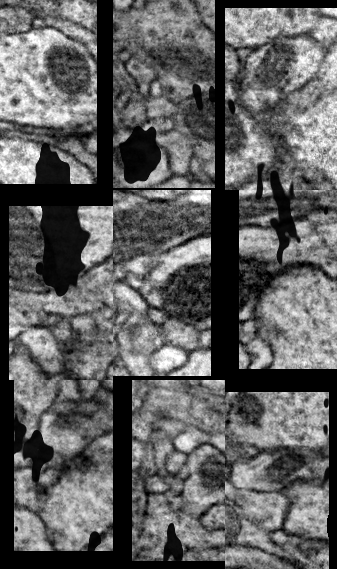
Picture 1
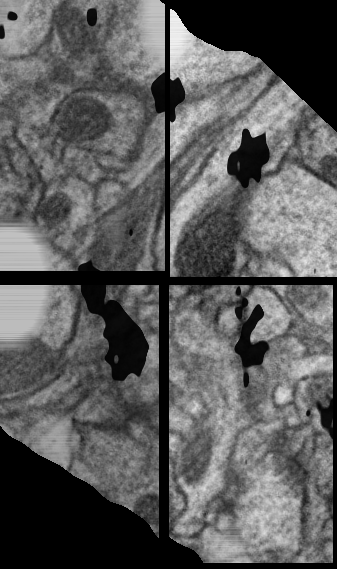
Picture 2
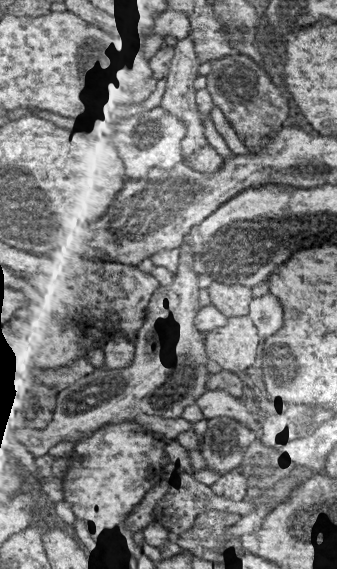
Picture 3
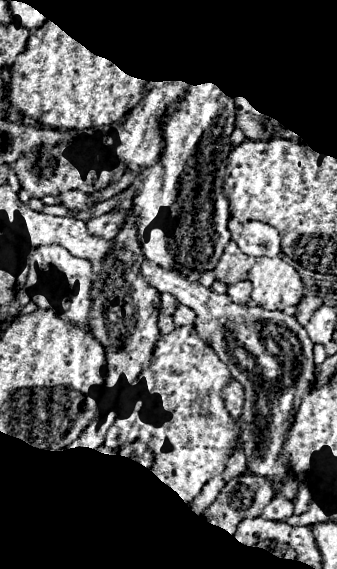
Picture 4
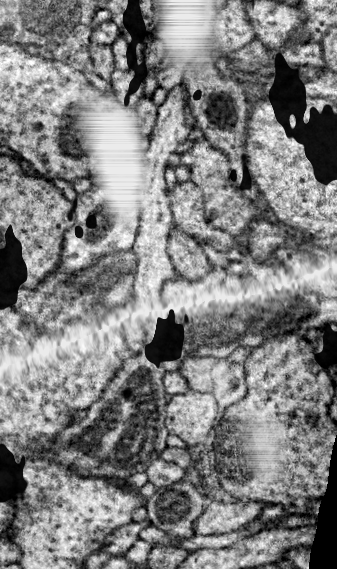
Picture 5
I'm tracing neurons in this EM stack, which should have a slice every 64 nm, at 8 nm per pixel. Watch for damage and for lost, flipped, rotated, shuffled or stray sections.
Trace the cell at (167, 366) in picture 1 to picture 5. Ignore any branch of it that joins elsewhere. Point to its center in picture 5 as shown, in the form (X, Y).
(174, 384)

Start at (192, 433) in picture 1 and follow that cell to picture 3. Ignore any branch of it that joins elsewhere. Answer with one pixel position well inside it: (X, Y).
(192, 414)

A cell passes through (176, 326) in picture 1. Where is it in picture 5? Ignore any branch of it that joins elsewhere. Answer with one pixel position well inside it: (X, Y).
(196, 371)

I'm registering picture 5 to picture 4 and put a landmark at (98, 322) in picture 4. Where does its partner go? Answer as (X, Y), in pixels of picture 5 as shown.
(81, 265)

